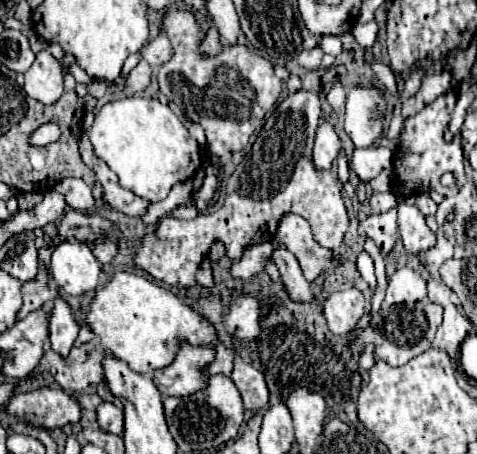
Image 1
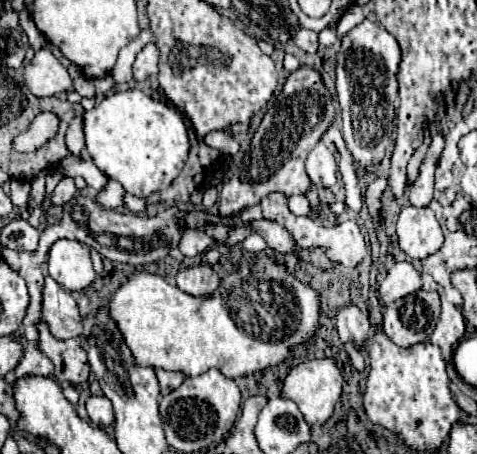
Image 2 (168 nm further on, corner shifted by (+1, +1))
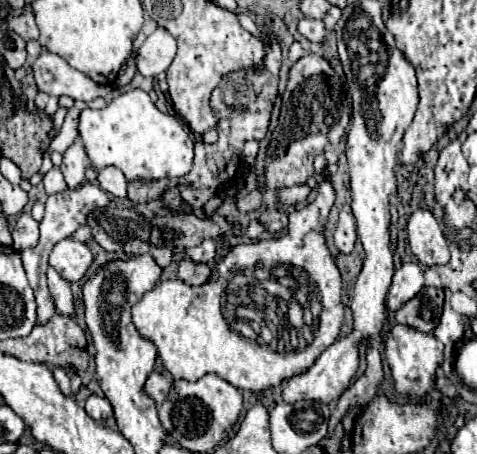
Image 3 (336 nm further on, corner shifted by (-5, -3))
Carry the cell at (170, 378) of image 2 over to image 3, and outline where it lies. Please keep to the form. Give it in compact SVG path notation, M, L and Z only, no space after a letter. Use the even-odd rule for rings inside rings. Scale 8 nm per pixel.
M154 371L146 381L146 393L156 401L156 405L164 403L170 389L172 389L172 377L166 371Z

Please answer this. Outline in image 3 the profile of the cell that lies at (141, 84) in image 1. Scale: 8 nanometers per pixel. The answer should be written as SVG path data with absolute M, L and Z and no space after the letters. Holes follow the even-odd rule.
M158 27L138 49L136 55L138 73L142 73L144 77L158 77L170 67L174 55L176 55L174 37L166 29Z

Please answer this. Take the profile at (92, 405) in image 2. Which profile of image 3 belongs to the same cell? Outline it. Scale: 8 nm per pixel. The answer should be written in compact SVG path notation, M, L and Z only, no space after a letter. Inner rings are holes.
M90 395L86 399L86 413L96 421L104 421L114 415L110 401L106 397L98 397L98 395Z

